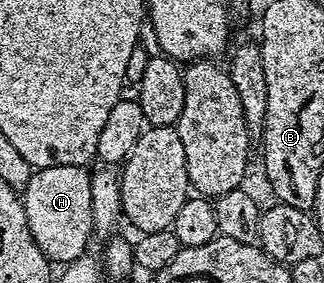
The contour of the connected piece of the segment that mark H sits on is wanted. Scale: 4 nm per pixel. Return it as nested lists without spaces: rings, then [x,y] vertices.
[[[55,165],[34,170],[31,181],[27,181],[23,192],[27,225],[35,237],[35,245],[43,249],[50,264],[71,264],[90,250],[89,238],[95,235],[91,209],[92,180],[92,174],[85,167]]]

